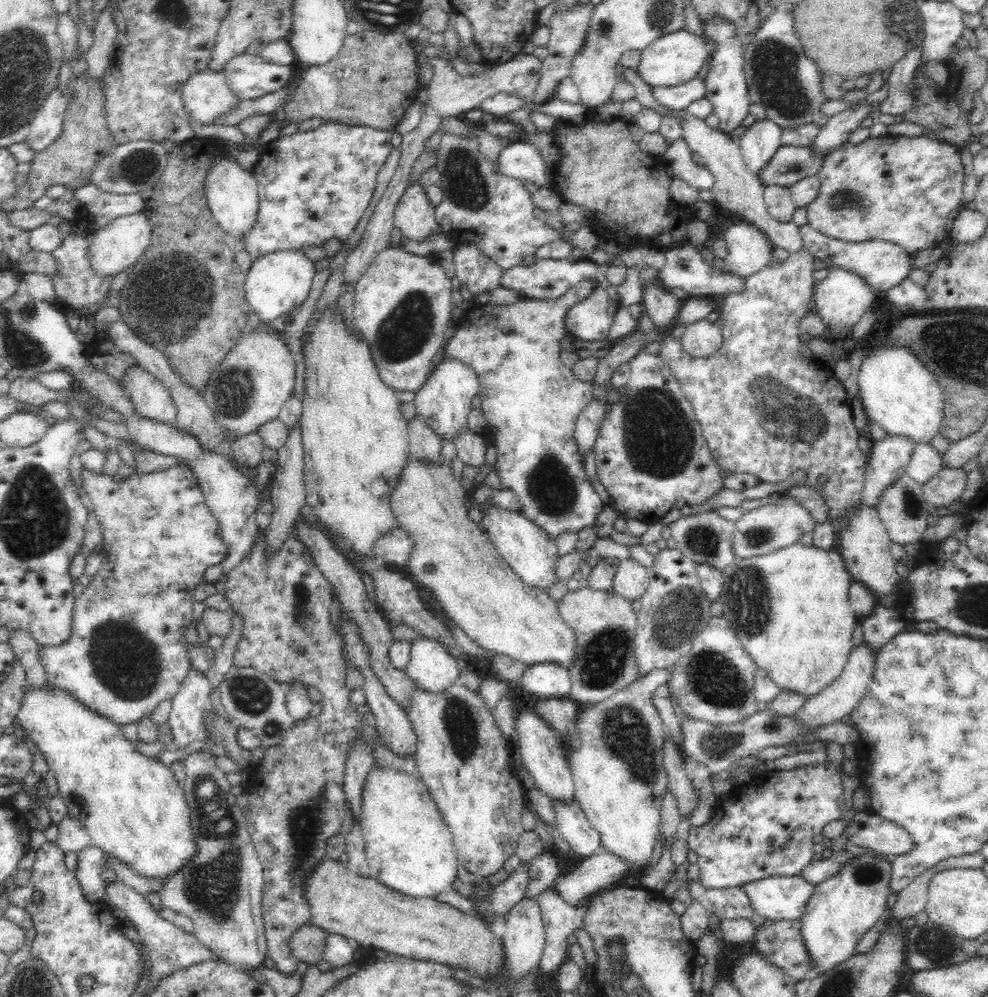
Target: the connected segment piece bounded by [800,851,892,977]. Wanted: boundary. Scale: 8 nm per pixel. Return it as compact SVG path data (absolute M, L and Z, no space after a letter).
M870 851L870 854L854 855L835 875L815 885L806 910L800 918L800 933L812 957L809 977L825 973L856 953L858 939L870 927L877 925L877 918L887 909L891 874L892 863L886 859L886 855L874 855Z

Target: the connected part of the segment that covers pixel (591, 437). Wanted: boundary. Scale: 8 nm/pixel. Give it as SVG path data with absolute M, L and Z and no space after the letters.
M606 398L603 401L592 399L579 414L575 424L574 441L576 441L578 453L582 455L582 460L595 445L602 421L607 417L606 404Z

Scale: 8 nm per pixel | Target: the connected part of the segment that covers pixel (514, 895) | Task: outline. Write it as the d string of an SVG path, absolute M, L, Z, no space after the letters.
M520 863L518 868L511 872L503 881L493 887L492 894L488 902L472 900L474 906L478 908L478 917L485 919L486 914L502 914L507 912L525 897L525 890L529 879L530 863Z

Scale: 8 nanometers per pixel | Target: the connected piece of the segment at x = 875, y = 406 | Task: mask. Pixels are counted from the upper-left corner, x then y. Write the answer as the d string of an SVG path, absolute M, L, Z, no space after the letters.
M885 344L868 350L858 372L857 385L858 397L862 398L863 410L868 420L875 420L888 433L888 435L904 435L917 442L929 443L939 432L939 426L945 412L943 390L934 380L934 374L924 368L924 364L918 360L912 347L894 346Z

